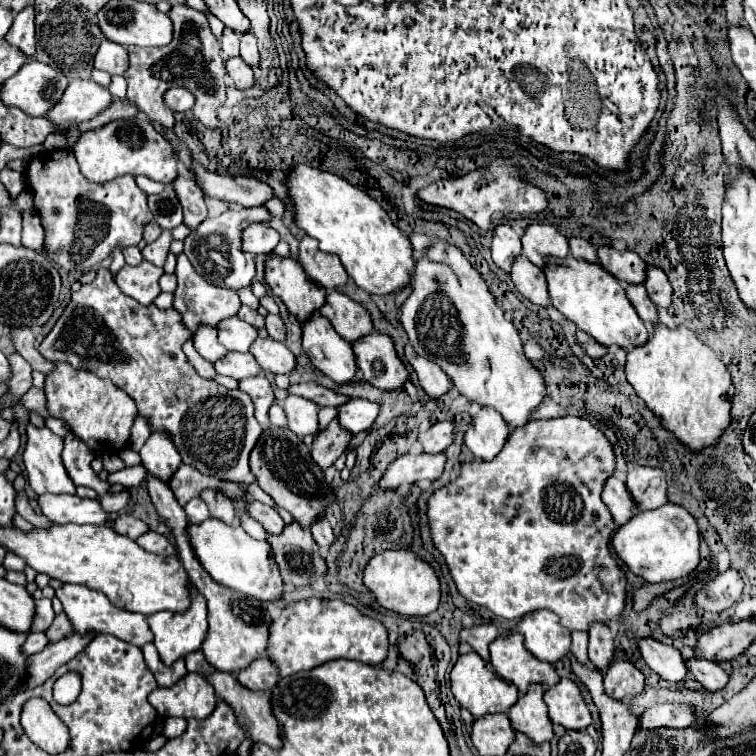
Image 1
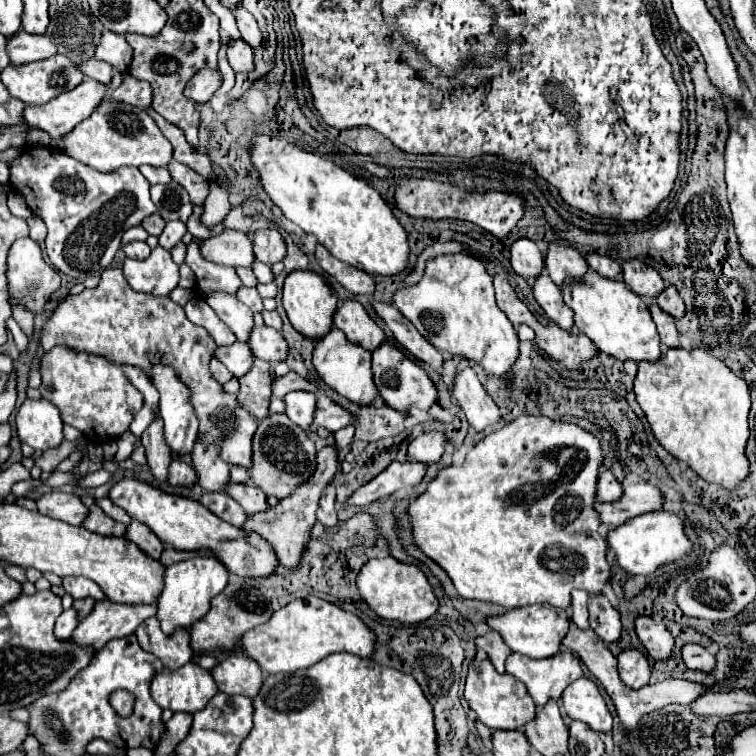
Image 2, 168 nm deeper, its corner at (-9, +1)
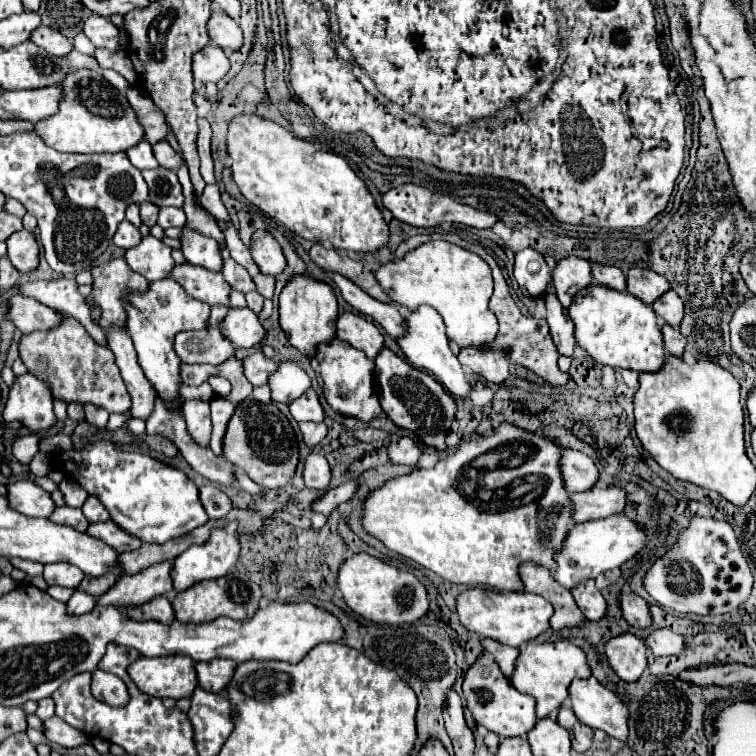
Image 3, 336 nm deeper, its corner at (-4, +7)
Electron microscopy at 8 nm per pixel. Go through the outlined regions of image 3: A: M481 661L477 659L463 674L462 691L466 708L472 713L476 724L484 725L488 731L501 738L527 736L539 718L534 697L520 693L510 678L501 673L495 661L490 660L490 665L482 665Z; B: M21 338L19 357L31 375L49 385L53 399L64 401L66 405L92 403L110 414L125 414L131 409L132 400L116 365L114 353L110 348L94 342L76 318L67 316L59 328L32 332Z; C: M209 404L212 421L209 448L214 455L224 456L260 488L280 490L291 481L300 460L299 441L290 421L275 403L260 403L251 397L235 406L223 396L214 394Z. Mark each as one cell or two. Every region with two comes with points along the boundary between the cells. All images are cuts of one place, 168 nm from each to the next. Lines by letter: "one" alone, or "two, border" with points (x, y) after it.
A: one
B: one
C: two, border (235, 406), (234, 412), (227, 422), (223, 437), (223, 455)

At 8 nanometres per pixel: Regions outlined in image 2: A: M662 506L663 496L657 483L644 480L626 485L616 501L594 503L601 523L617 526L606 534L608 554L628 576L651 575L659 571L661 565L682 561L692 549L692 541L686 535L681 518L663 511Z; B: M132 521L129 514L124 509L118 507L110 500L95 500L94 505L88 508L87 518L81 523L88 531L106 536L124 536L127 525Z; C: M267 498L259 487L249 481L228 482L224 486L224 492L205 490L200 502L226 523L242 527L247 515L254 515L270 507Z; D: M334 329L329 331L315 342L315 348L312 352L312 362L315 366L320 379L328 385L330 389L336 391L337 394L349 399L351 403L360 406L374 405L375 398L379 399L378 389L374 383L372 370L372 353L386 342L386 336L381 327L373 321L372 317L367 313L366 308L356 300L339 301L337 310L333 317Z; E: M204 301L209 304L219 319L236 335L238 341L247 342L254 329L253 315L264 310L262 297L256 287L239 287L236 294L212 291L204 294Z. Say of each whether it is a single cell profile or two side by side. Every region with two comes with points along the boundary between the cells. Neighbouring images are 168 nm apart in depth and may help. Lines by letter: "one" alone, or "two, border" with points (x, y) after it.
A: two, border (661, 510), (644, 512), (617, 526)
B: two, border (94, 504), (114, 520), (127, 524)
C: two, border (224, 492), (236, 502), (247, 514)
D: two, border (334, 328), (336, 327), (351, 342), (360, 345), (371, 353)
E: two, border (236, 294), (244, 303), (254, 312)

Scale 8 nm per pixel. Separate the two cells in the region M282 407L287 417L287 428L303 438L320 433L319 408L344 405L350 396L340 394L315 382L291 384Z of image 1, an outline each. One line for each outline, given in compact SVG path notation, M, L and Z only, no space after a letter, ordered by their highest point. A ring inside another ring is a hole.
M315 382L291 384L285 393L312 400L318 407L339 407L348 403L351 399L350 396L334 392L334 390L325 388L325 386L321 386L321 384Z
M288 395L282 404L287 417L287 428L296 436L303 438L320 433L319 408L312 400Z

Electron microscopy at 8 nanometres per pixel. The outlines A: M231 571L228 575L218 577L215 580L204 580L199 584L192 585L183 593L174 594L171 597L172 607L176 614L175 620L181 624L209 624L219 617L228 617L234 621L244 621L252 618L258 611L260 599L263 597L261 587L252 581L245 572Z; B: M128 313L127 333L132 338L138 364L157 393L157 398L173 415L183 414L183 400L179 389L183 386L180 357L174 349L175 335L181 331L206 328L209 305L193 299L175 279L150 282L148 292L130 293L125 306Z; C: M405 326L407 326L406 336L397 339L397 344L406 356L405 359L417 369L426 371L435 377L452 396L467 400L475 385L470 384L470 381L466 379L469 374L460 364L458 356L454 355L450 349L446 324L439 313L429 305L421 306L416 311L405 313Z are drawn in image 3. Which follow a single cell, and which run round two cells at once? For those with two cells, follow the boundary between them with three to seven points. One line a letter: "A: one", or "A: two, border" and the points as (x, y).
A: one
B: one
C: one

